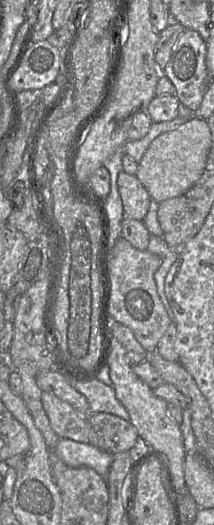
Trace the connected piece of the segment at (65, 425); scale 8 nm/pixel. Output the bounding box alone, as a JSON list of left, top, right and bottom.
[41,391,90,443]

